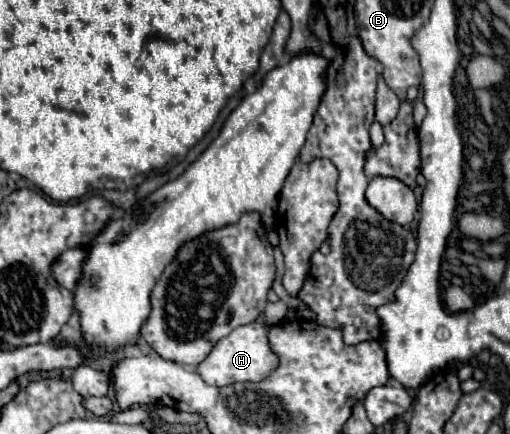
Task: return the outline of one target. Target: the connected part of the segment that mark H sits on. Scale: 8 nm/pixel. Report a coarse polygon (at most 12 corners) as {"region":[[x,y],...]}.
{"region":[[236,327],[198,365],[208,385],[276,371],[268,327]]}

